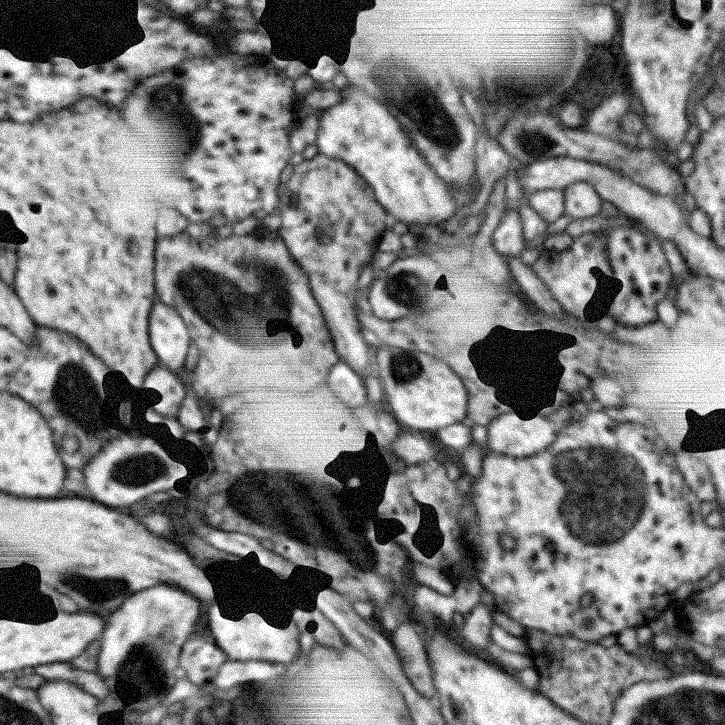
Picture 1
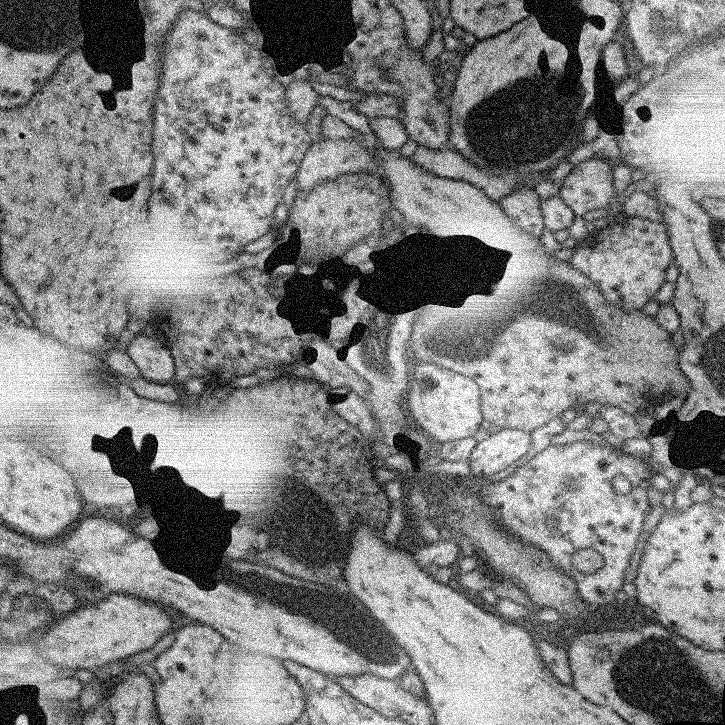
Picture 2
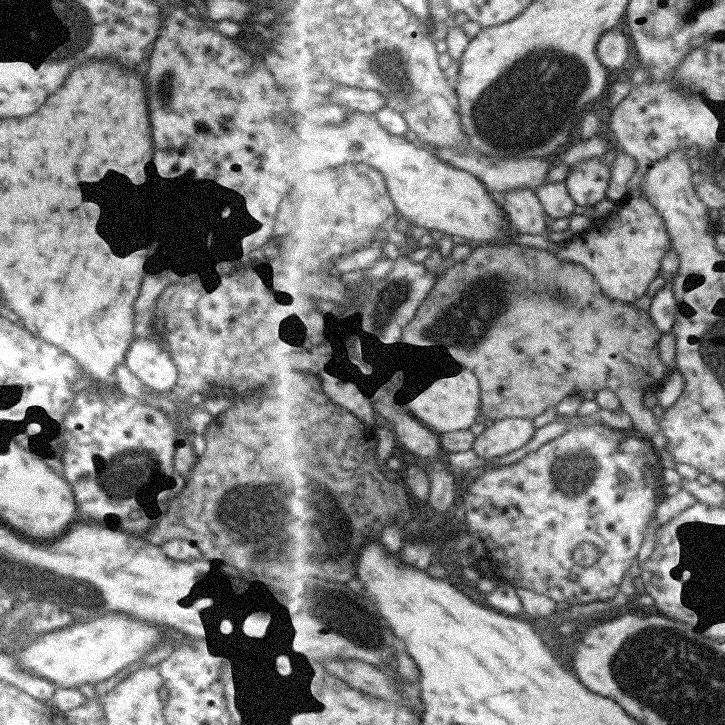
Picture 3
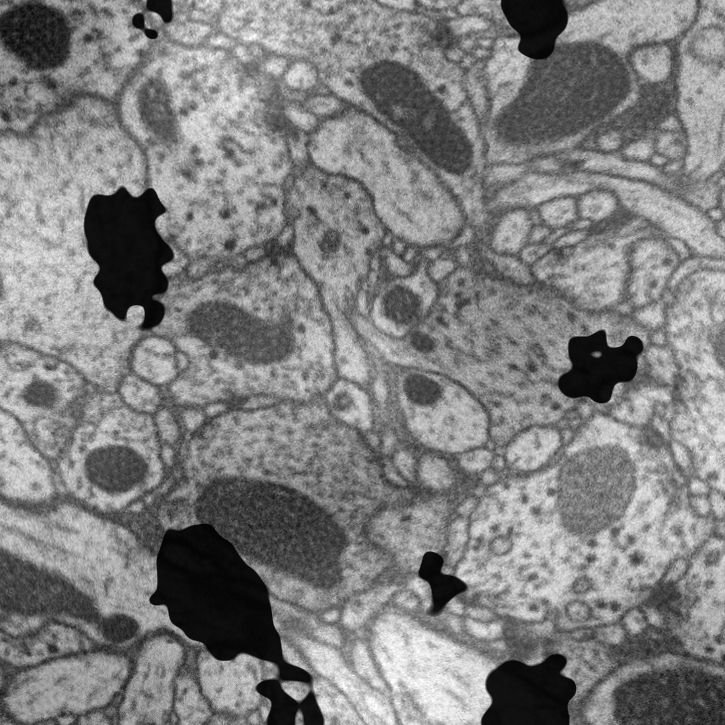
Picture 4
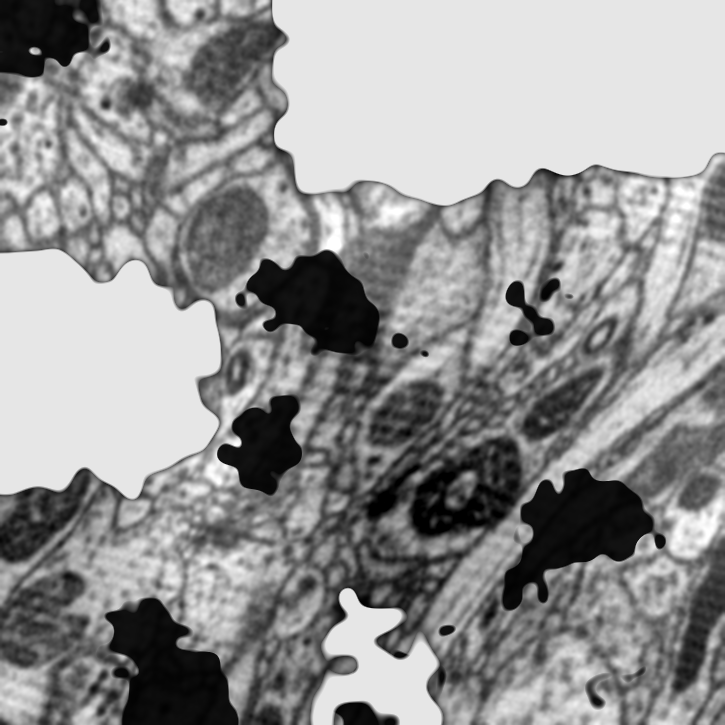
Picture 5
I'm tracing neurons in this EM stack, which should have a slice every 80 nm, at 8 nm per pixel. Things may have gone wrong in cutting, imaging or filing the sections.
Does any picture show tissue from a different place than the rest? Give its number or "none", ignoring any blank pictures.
5

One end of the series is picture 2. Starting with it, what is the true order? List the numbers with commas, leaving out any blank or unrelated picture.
2, 3, 4, 1

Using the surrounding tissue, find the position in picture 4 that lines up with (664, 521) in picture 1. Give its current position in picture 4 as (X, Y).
(655, 505)

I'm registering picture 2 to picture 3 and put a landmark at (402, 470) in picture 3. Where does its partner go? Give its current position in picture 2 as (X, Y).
(402, 479)

